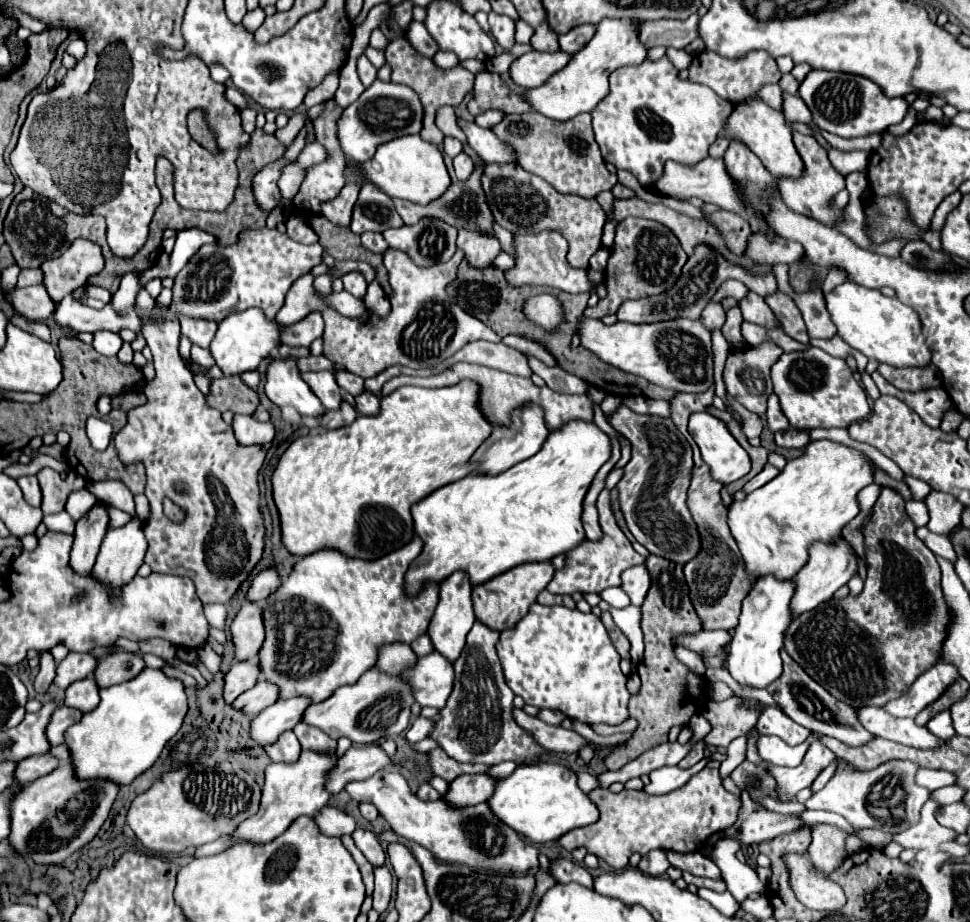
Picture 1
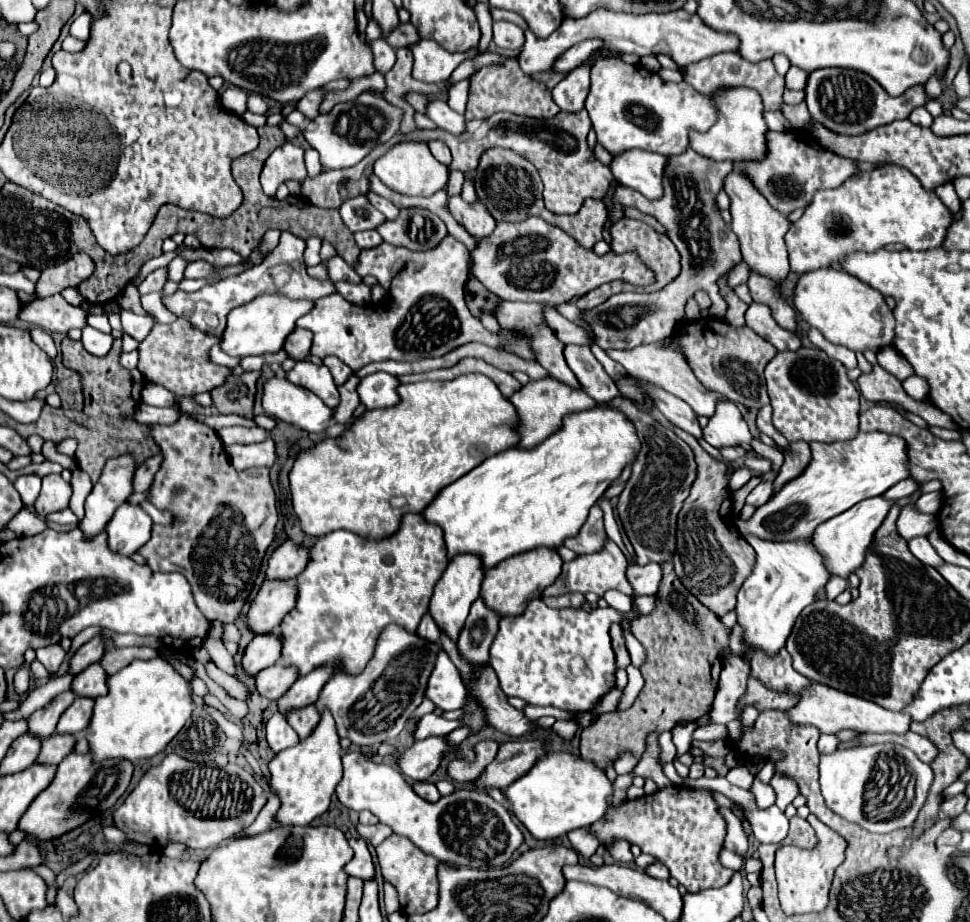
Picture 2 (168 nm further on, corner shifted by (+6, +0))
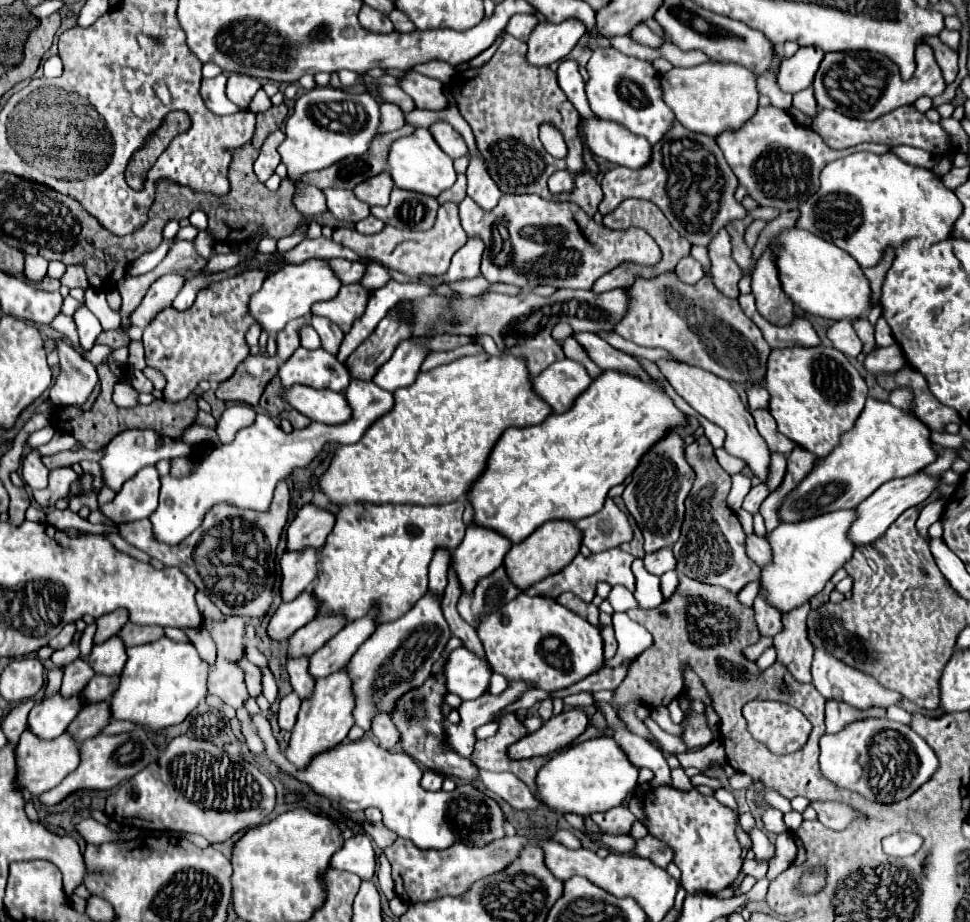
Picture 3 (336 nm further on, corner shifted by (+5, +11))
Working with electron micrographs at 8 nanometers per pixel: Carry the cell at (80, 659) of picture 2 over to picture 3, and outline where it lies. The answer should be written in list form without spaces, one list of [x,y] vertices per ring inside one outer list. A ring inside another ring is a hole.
[[[117,609],[111,611],[109,615],[103,615],[97,619],[97,633],[95,633],[95,643],[105,643],[109,637],[121,631],[121,627],[129,621],[129,611],[127,609]]]

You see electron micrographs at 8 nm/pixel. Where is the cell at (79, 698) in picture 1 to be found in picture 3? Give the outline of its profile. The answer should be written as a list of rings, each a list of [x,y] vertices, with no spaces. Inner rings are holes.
[[[113,635],[109,641],[95,645],[89,663],[95,667],[95,673],[105,673],[105,675],[119,675],[125,667],[127,661],[127,647],[119,635]]]

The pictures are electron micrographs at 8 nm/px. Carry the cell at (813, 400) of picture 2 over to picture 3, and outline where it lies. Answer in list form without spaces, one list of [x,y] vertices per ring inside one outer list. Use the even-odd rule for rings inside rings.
[[[823,345],[771,351],[767,373],[765,373],[765,387],[771,393],[769,413],[775,417],[779,431],[799,447],[817,455],[817,459],[829,455],[839,445],[841,435],[851,431],[867,399],[867,383],[859,375],[859,371],[849,363],[849,359],[841,351],[837,351],[835,347],[823,347]]]

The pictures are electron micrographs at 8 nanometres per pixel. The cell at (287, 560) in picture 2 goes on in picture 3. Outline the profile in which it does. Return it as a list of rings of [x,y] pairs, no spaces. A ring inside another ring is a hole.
[[[313,503],[299,509],[297,517],[287,529],[287,549],[301,549],[307,545],[321,547],[335,525],[335,515]]]

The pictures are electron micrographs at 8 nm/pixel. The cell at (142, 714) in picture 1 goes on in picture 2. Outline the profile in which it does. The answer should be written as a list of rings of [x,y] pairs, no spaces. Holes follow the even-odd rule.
[[[160,656],[154,660],[134,660],[122,672],[108,678],[108,694],[94,700],[94,712],[86,730],[90,756],[94,762],[124,758],[130,762],[152,758],[182,730],[192,714],[190,684]]]

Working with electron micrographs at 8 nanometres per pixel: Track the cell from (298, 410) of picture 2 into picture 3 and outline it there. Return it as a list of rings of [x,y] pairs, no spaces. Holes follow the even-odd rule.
[[[299,385],[291,387],[291,391],[285,391],[285,399],[293,409],[301,411],[311,421],[319,421],[325,425],[339,425],[351,419],[351,407],[347,403],[345,393]]]

